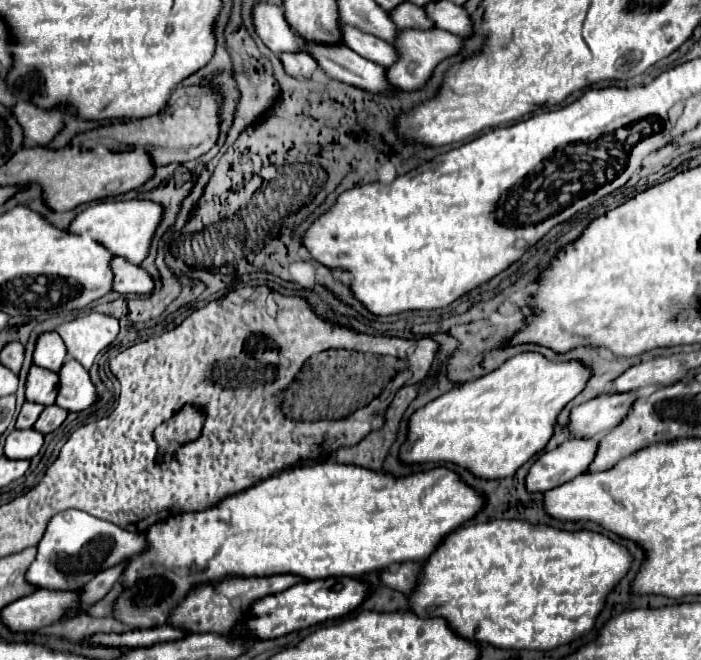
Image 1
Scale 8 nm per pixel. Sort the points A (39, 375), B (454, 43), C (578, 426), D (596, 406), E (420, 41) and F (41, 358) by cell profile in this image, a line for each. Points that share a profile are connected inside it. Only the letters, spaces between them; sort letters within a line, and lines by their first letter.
A
B E
C D
F

